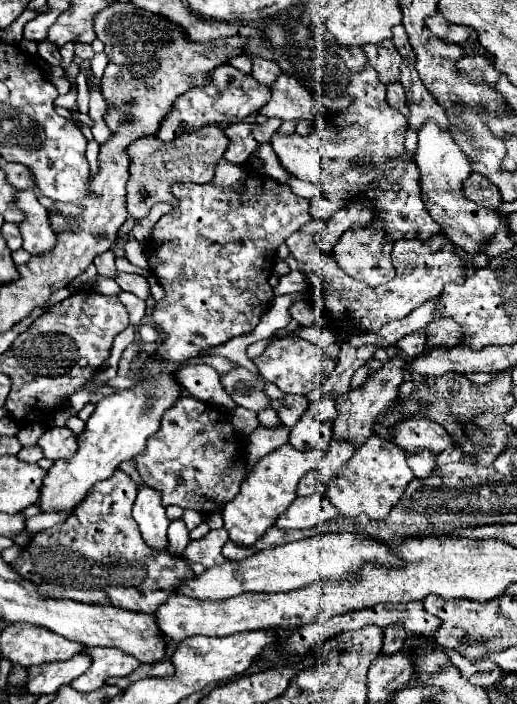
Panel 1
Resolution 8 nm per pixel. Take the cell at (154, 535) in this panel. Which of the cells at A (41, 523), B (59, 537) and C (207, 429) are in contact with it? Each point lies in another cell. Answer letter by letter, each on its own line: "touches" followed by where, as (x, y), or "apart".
A: apart
B: touches (139, 527)
C: touches (157, 490)

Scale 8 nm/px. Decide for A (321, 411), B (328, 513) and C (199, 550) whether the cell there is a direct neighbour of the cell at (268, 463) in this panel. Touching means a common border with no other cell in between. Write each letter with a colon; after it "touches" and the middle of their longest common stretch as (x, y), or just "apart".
A: touches (305, 450)
B: touches (285, 509)
C: touches (227, 533)

